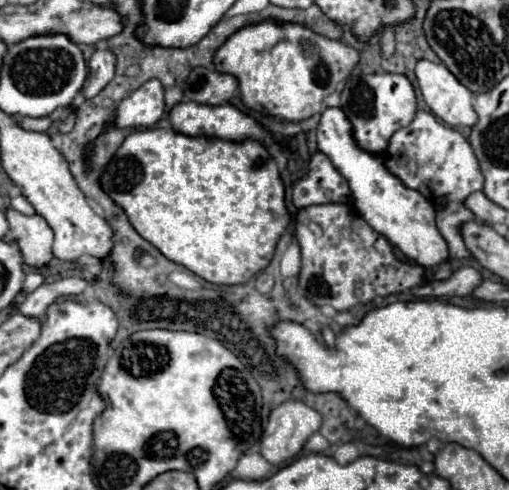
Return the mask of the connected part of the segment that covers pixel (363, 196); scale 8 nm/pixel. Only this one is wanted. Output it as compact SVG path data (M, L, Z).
M326 109L318 125L318 149L330 157L334 167L344 175L352 189L356 211L364 221L384 235L394 247L398 247L408 259L416 261L422 267L434 267L448 259L448 245L440 235L434 215L436 207L418 191L408 189L400 183L398 177L388 173L384 159L362 151L352 139L352 125L346 119L342 109Z

